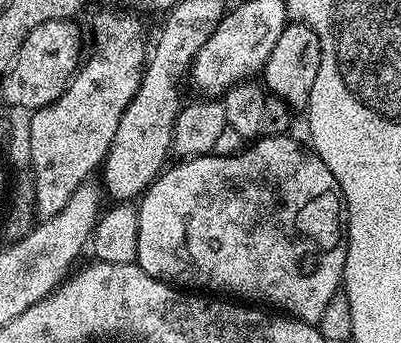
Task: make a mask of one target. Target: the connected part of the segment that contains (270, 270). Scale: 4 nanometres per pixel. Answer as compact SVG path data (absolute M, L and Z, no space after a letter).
M270 135L257 138L255 142L237 151L235 155L217 155L215 153L197 155L185 158L177 167L169 166L161 171L155 181L148 186L148 190L144 192L138 203L138 257L136 258L138 266L155 279L175 281L180 285L188 285L184 283L193 279L196 283L205 283L212 290L209 292L223 293L225 296L235 297L240 301L251 301L253 304L275 309L285 316L300 319L303 323L319 324L326 305L330 305L330 301L342 287L344 262L348 248L346 227L342 222L346 215L346 208L342 189L338 185L338 181L334 181L334 173L330 173L330 169L326 169L326 165L318 158L315 151L309 149L305 144L304 147L300 143L295 143L288 135Z

